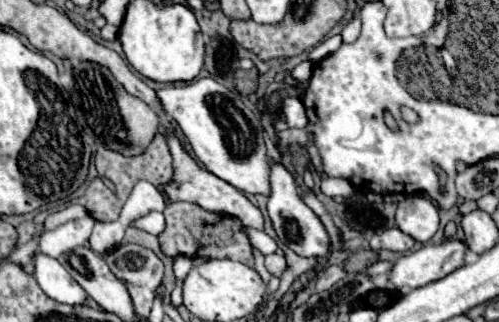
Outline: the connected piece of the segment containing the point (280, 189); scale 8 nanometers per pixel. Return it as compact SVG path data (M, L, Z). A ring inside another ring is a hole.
M269 159L269 183L271 183L271 195L267 203L269 217L273 221L273 227L277 231L279 243L287 245L291 251L295 251L301 257L323 257L329 251L329 235L319 221L319 217L303 203L303 199L297 193L293 175L285 169L283 163L275 163Z

